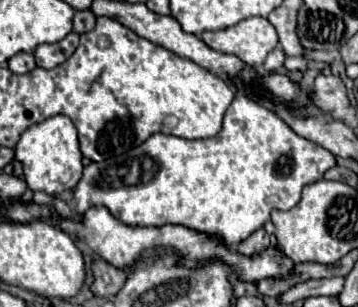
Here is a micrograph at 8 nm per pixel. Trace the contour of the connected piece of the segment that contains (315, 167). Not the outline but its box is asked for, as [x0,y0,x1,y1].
[75,98,335,248]

